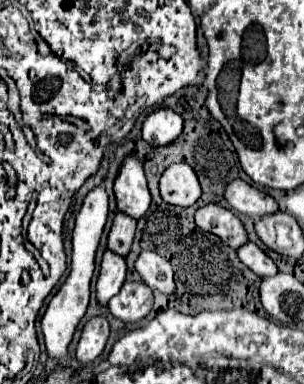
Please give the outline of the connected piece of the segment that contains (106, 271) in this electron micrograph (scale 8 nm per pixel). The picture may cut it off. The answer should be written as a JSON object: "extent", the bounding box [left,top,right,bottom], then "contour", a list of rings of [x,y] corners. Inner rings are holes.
{"extent":[96,252,126,306],"contour":[[[104,252],[100,276],[96,282],[96,298],[100,306],[108,306],[110,298],[116,296],[126,280],[126,260],[122,256]]]}

